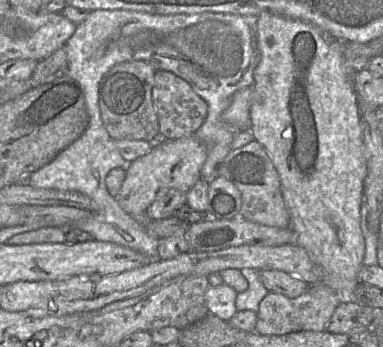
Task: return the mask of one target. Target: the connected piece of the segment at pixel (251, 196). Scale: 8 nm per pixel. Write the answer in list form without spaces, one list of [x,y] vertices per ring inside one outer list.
[[[254,137],[249,144],[230,151],[219,166],[218,177],[226,178],[239,189],[242,197],[240,217],[271,227],[290,226],[290,215],[283,200],[279,175],[267,151]]]

